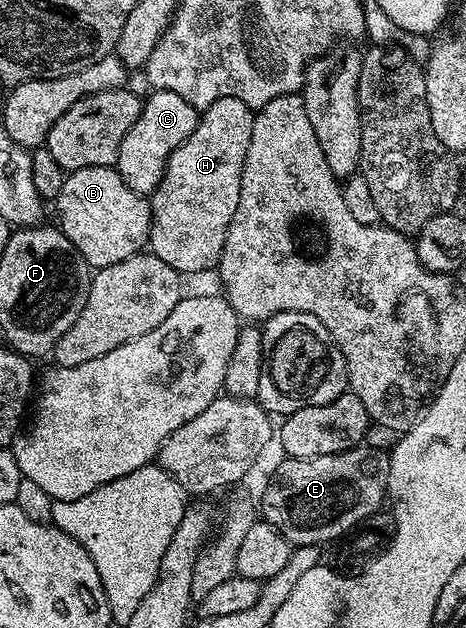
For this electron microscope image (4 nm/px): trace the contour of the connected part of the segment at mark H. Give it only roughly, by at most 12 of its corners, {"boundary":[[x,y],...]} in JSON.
{"boundary":[[217,98],[151,193],[149,252],[216,267],[255,112]]}

